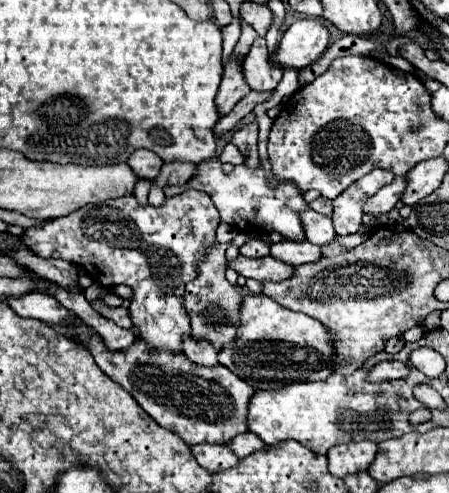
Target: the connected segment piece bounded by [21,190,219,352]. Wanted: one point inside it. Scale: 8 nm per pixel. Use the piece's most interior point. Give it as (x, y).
(152, 249)

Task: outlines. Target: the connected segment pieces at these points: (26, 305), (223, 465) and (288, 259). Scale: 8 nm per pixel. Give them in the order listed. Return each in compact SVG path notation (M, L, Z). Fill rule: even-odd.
M41 292L25 294L25 298L7 298L7 304L23 318L35 318L53 326L69 322L69 312L53 296Z
M195 444L195 446L191 446L191 452L193 452L195 460L199 462L199 466L211 474L233 468L239 462L239 458L223 444Z
M283 240L283 242L271 246L271 256L277 258L279 262L289 264L289 266L299 266L299 264L317 262L321 258L321 248L307 240L305 242Z

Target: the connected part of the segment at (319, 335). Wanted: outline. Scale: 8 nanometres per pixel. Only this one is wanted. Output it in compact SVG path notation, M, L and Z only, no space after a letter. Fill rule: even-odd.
M245 292L245 302L241 302L241 318L237 324L237 338L235 342L241 346L225 346L225 350L219 350L219 364L229 368L233 374L237 374L241 380L249 382L249 386L257 390L277 390L293 382L317 382L329 376L329 358L333 356L333 346L329 342L329 332L325 326L301 312L287 310L279 306L275 300L267 298L265 294L251 294ZM253 342L289 342L289 344L253 344Z

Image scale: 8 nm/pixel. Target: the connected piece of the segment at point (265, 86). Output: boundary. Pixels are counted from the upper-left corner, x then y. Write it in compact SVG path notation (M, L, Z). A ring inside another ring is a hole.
M265 38L255 40L249 56L245 58L243 70L245 70L245 82L249 82L249 88L255 92L273 92L283 78L283 70L275 68L269 62Z

